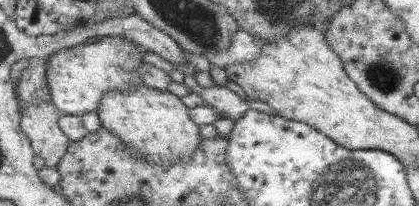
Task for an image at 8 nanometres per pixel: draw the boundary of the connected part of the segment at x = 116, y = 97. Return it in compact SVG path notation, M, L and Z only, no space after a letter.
M147 85L130 91L108 90L99 101L98 116L101 126L121 137L127 146L137 149L142 157L156 163L182 161L203 142L199 125L191 120L189 108L181 102L181 97Z

